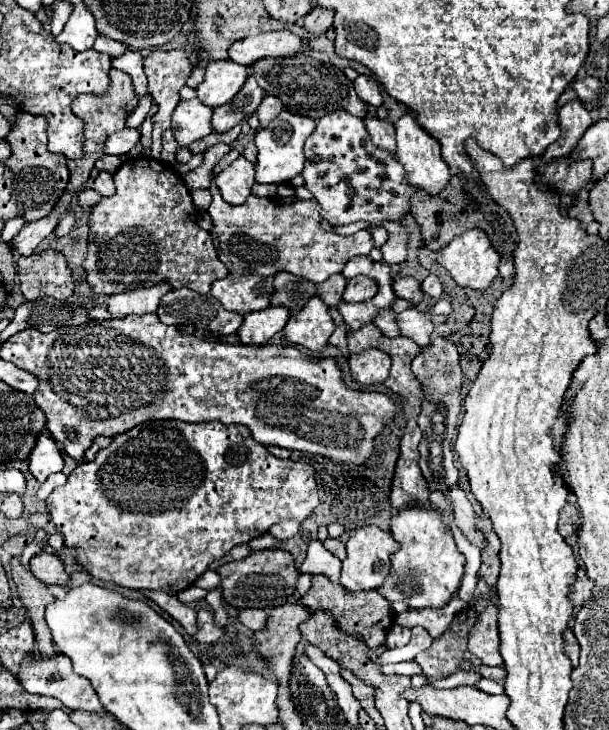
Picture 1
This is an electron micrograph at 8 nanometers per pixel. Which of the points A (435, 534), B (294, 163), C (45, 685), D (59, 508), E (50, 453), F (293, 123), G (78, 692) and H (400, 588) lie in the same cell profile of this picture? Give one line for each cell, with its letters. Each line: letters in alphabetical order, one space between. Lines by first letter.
A H
B F
C G
D
E

